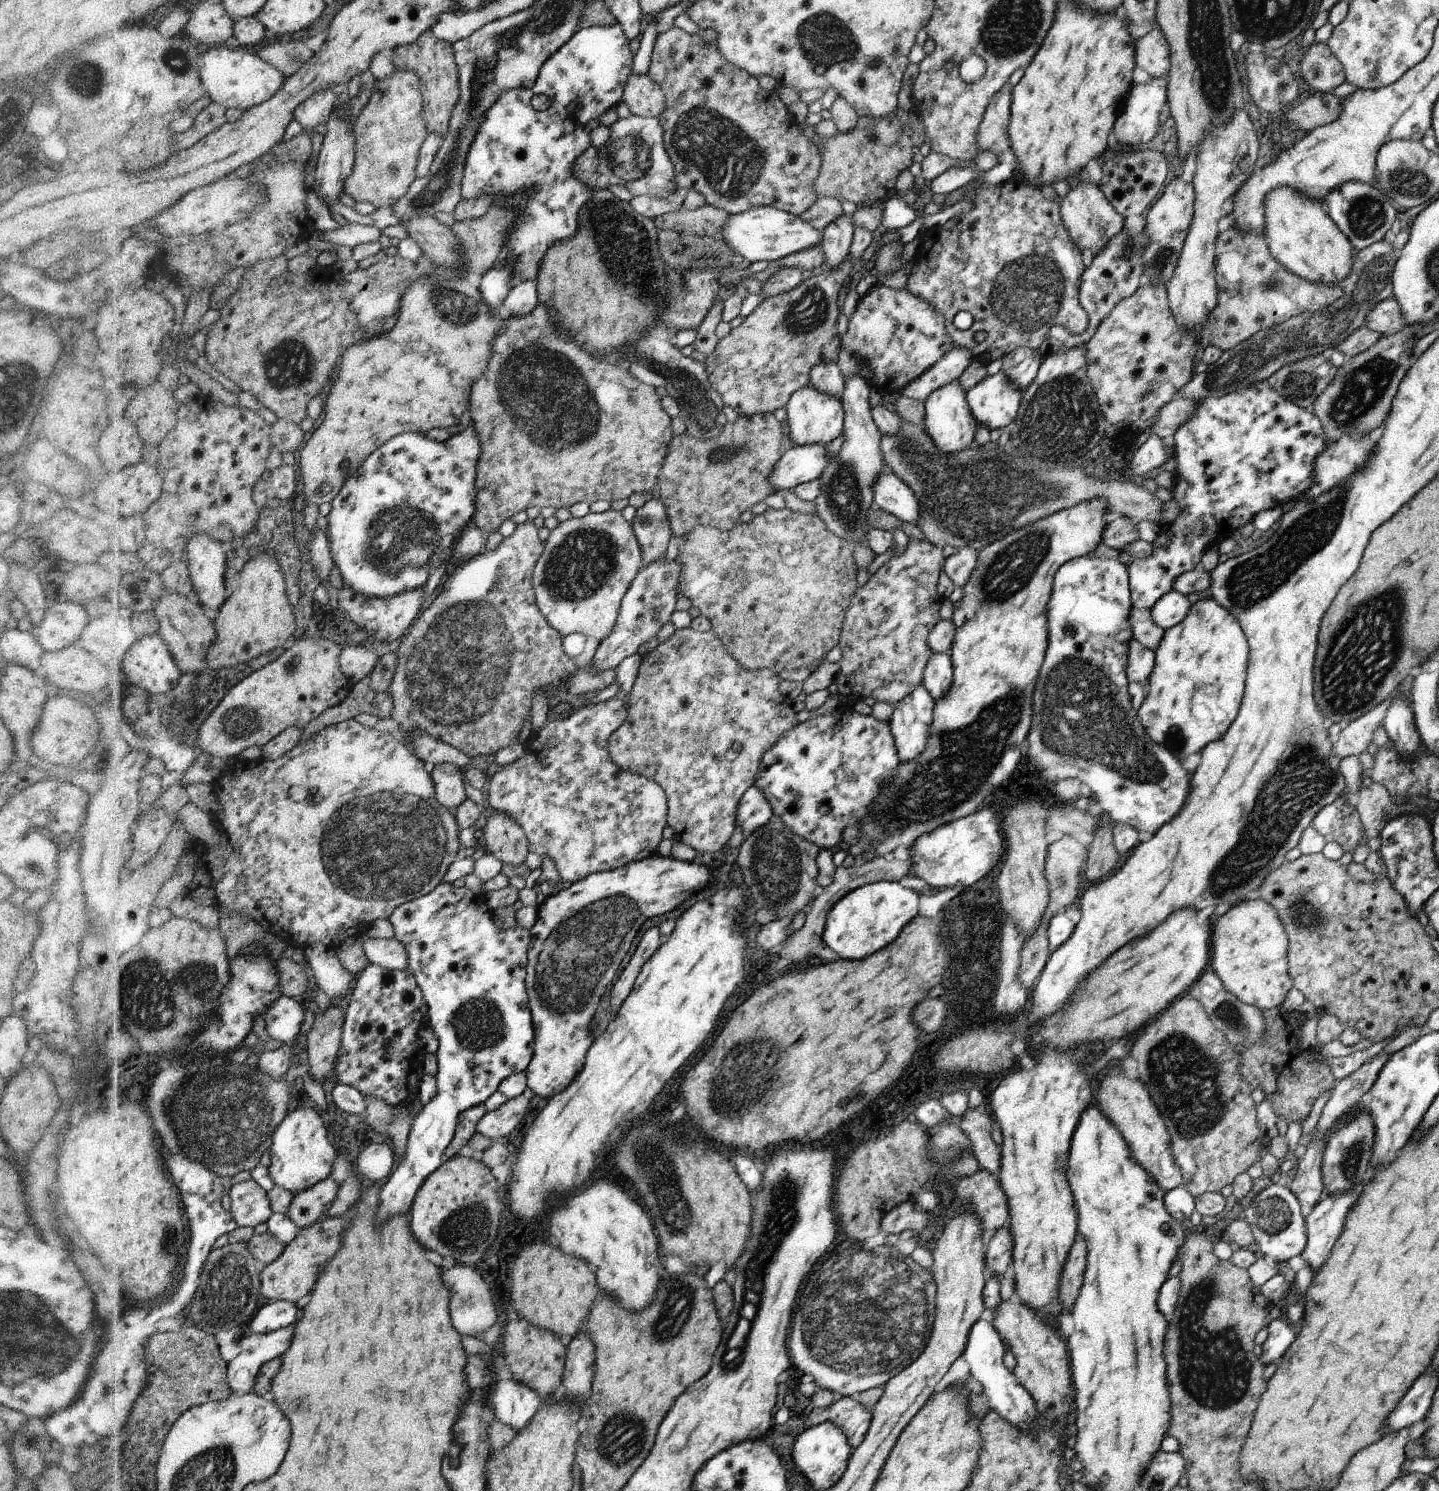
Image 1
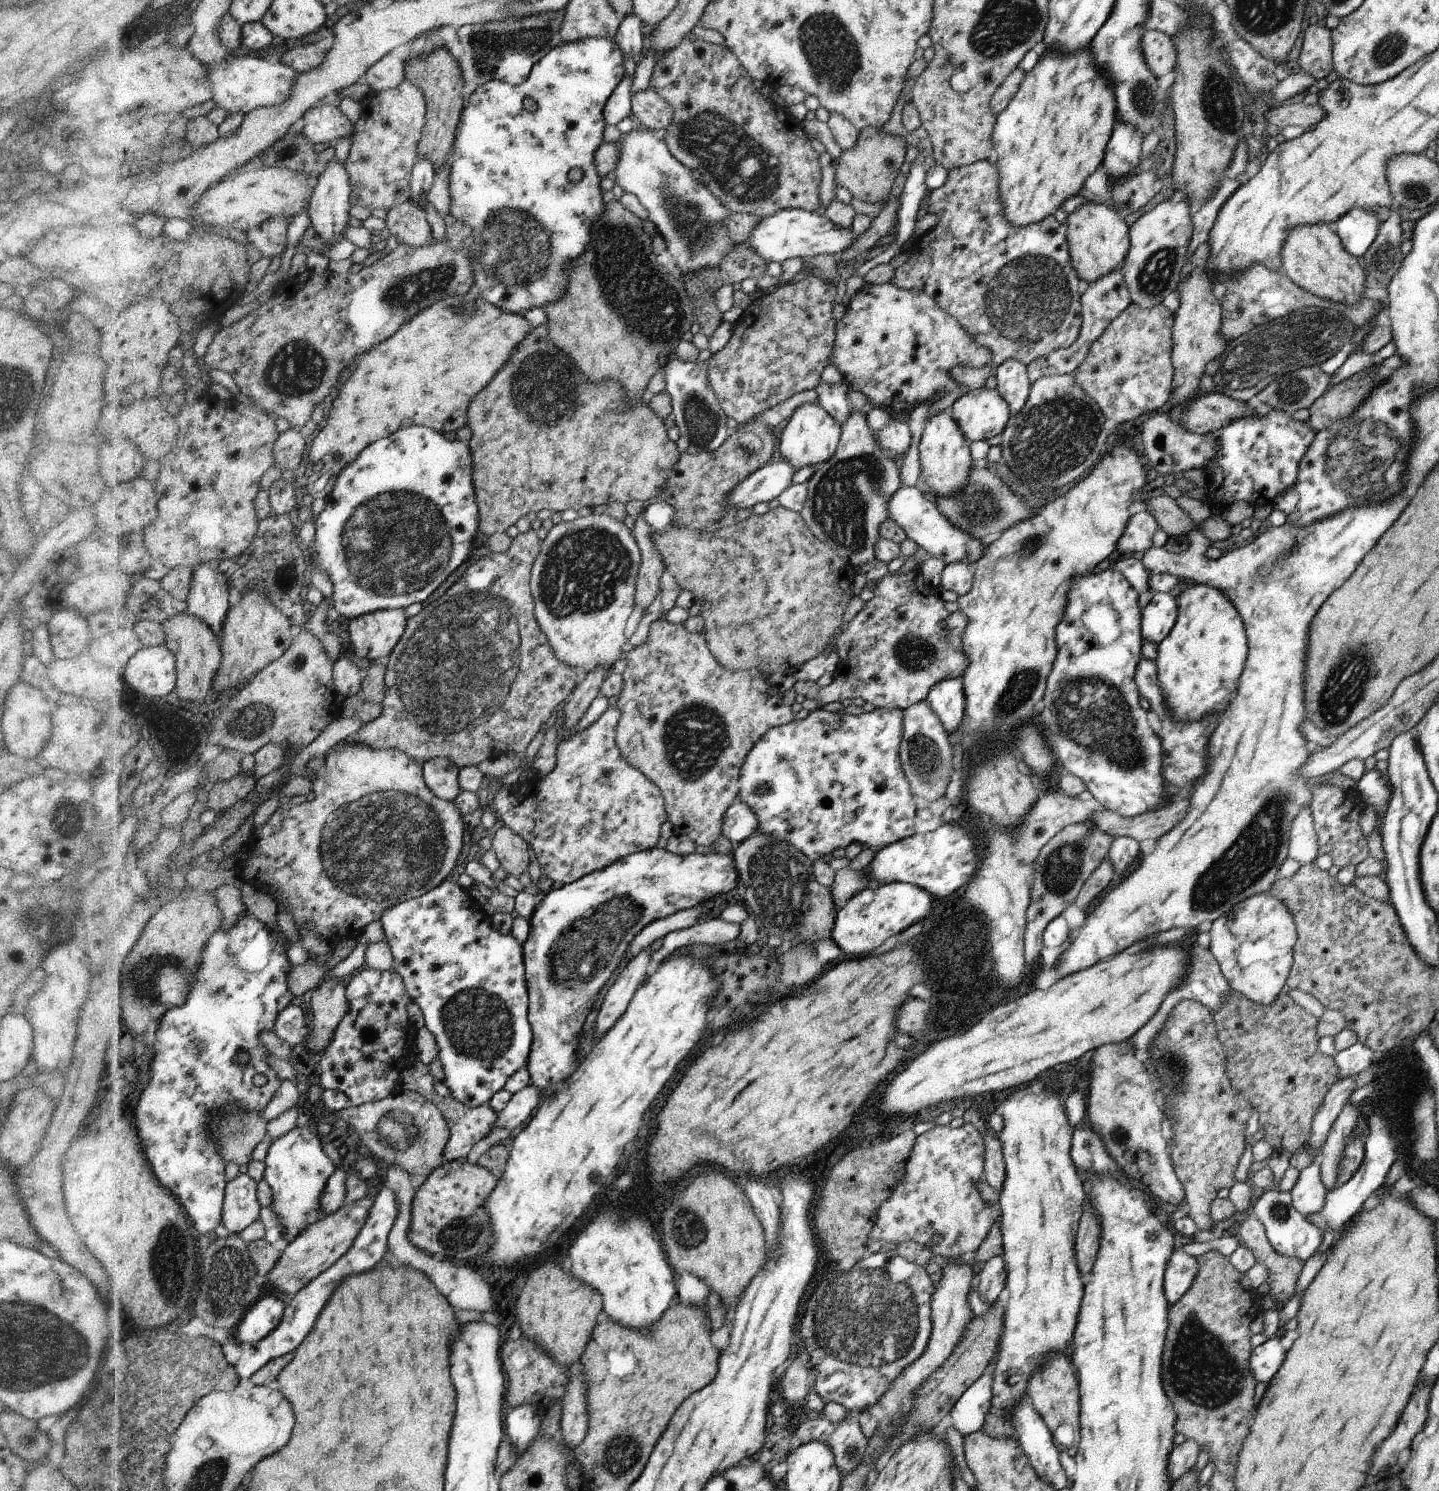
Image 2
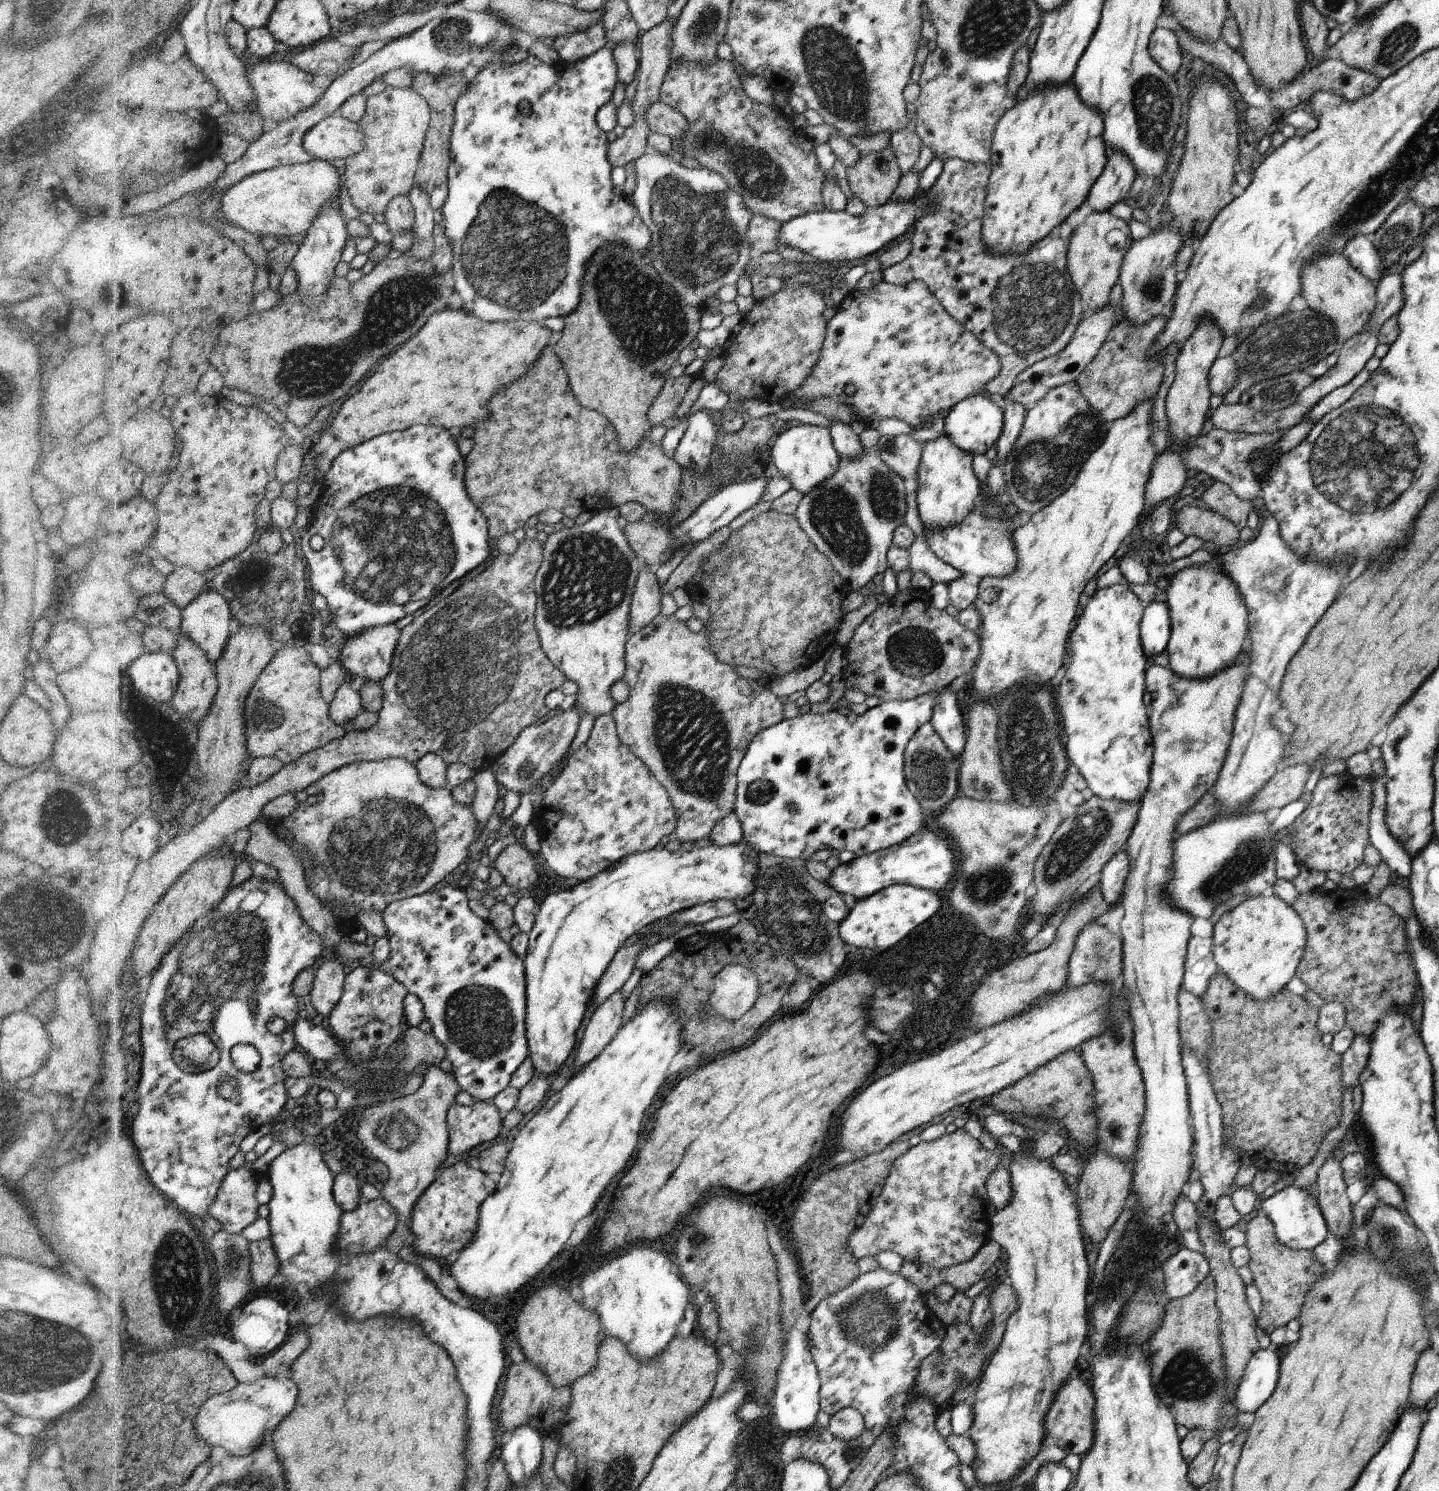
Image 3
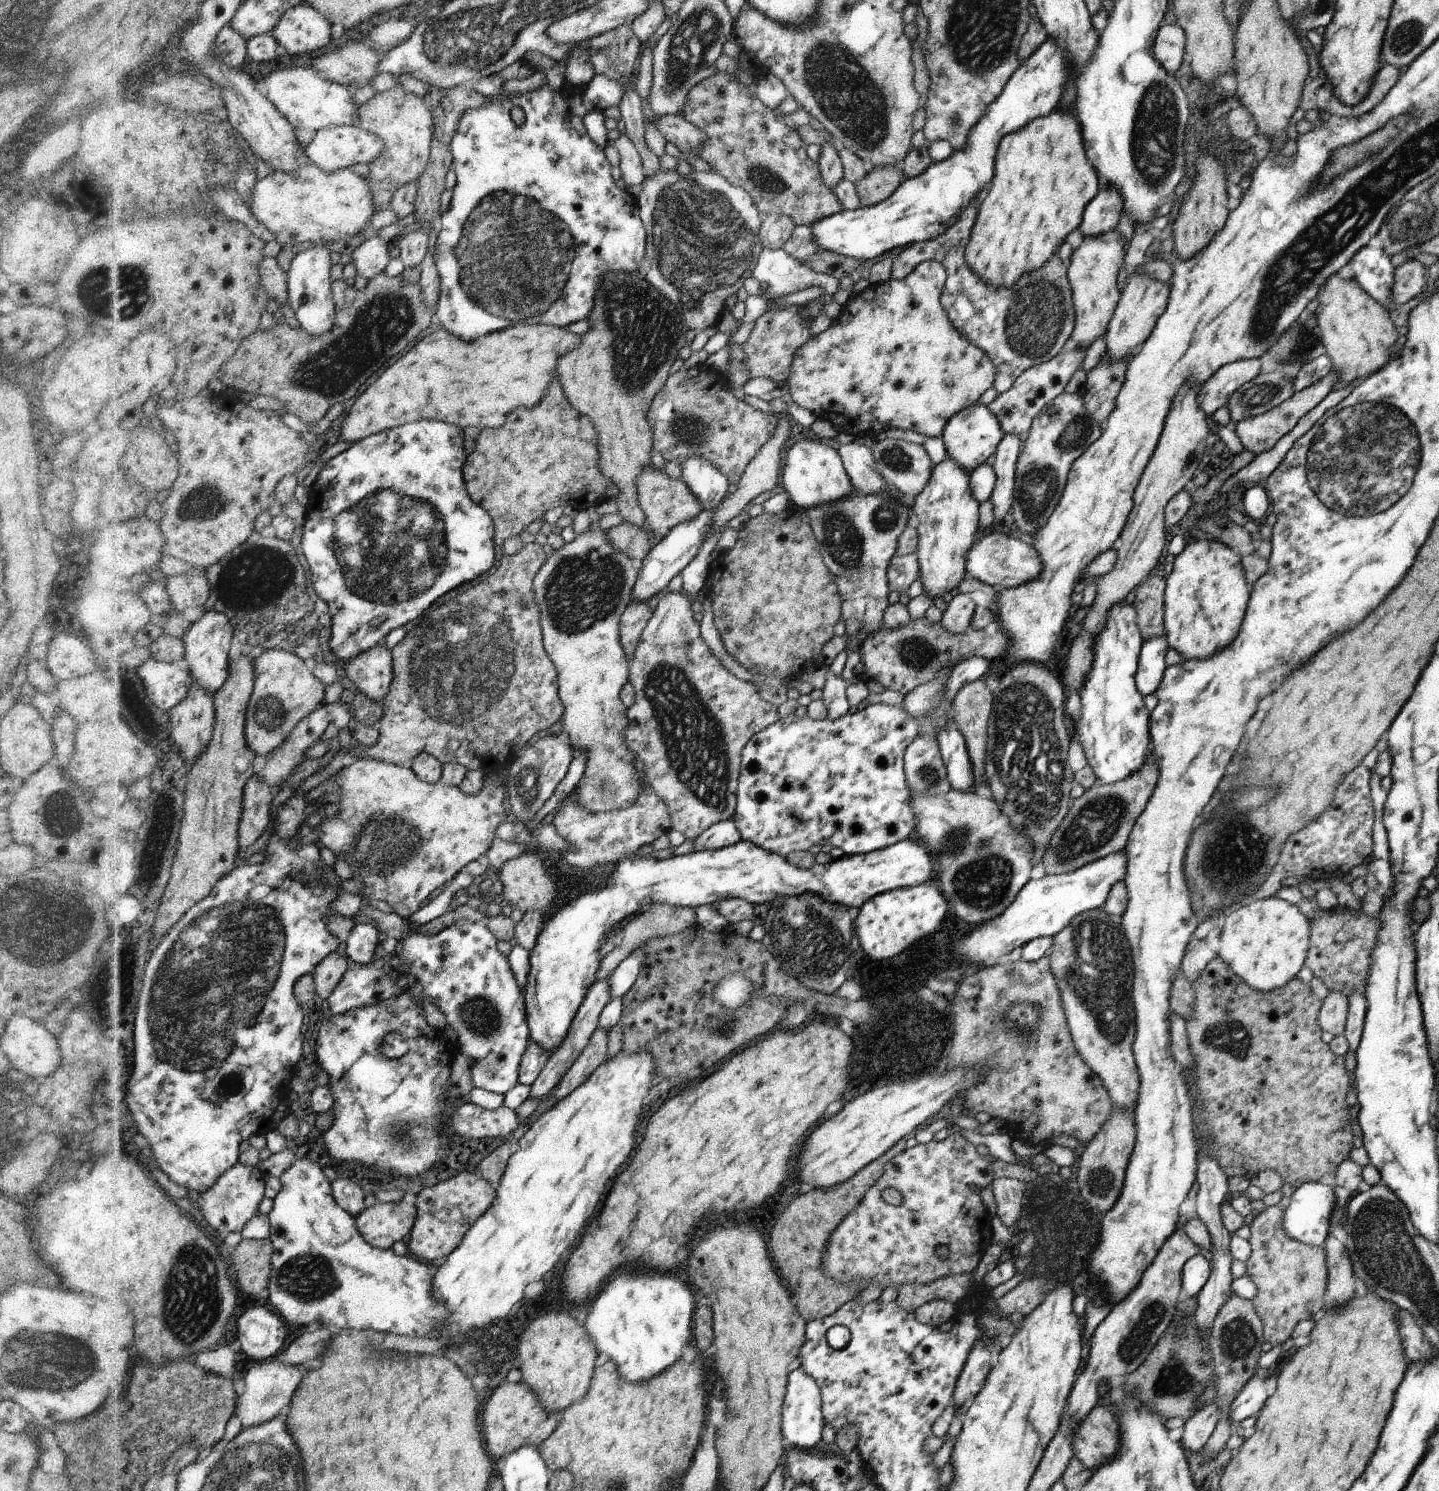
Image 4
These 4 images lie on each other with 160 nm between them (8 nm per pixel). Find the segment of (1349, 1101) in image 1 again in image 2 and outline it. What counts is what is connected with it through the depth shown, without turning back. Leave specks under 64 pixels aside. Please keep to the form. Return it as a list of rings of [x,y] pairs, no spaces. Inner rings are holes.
[[[1348,1100],[1329,1130],[1326,1140],[1322,1143],[1321,1155],[1318,1158],[1319,1173],[1327,1192],[1334,1190],[1337,1186],[1339,1164],[1344,1149],[1352,1141],[1350,1134],[1352,1134],[1352,1130],[1356,1126],[1358,1113],[1358,1109],[1355,1110],[1354,1107],[1350,1106]]]

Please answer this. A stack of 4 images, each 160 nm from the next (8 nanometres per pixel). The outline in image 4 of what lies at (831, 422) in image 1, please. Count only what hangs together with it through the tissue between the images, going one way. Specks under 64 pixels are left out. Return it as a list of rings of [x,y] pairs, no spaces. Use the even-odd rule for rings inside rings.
[[[818,438],[802,439],[792,442],[786,452],[786,465],[782,470],[782,487],[791,497],[792,507],[812,508],[820,504],[830,504],[844,500],[852,494],[853,484],[846,472],[844,462],[836,449],[826,444],[826,440]]]

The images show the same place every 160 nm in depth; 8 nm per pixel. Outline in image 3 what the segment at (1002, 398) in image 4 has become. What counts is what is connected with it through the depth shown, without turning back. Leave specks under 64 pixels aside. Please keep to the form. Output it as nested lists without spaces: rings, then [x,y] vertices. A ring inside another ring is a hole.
[[[1121,302],[1116,306],[1111,304],[1110,306],[1104,306],[1102,310],[1096,310],[1096,312],[1085,311],[1081,325],[1077,328],[1069,347],[1059,354],[1040,360],[1033,367],[1026,368],[1013,383],[1008,398],[1014,400],[1014,402],[1020,402],[1028,411],[1034,407],[1034,404],[1038,403],[1038,400],[1042,400],[1052,388],[1076,382],[1078,376],[1085,372],[1086,368],[1093,363],[1098,352],[1101,351],[1102,344],[1105,344],[1110,332],[1113,330],[1113,322],[1116,320],[1118,312],[1122,312]]]

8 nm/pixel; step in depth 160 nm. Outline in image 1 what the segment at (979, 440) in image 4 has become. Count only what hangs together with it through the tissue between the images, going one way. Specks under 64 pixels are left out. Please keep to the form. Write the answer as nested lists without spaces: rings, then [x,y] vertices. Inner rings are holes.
[[[1000,371],[968,390],[968,403],[980,426],[994,430],[1008,426],[1022,406],[1022,391]]]

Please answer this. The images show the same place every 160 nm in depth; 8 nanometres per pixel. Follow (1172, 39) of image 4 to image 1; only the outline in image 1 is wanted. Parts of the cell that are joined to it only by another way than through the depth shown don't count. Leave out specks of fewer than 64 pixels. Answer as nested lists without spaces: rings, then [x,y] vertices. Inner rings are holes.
[[[1159,27],[1153,28],[1137,42],[1138,66],[1152,77],[1167,76],[1171,65],[1169,44]]]

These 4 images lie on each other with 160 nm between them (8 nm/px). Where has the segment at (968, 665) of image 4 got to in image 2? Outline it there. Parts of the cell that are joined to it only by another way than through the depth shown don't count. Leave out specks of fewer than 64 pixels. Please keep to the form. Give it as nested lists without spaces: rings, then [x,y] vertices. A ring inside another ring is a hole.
[[[818,708],[807,718],[791,720],[762,736],[741,768],[737,799],[753,809],[758,819],[757,832],[789,843],[810,860],[822,859],[852,842],[880,851],[911,837],[918,808],[900,755],[905,710],[875,708],[857,716]]]

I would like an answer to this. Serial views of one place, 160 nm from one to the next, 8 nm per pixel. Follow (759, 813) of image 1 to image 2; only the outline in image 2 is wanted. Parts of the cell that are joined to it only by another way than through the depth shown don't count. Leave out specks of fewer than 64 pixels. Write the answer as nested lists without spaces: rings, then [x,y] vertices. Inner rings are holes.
[[[736,800],[725,815],[722,836],[737,846],[757,832],[758,819],[753,809],[746,803]]]

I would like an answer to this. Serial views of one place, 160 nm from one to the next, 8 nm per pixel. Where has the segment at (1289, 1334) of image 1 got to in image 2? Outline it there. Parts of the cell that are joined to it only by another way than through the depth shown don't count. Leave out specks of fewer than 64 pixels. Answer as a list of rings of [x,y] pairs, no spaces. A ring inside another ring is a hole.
[[[1281,1334],[1254,1348],[1253,1355],[1249,1358],[1249,1369],[1257,1383],[1269,1384],[1282,1366],[1287,1352],[1281,1346],[1280,1339]]]

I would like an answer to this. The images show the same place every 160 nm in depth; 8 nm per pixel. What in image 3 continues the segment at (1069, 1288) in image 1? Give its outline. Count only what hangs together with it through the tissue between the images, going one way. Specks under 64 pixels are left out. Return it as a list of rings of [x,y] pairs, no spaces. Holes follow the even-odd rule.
[[[1098,1149],[1090,1158],[1087,1158],[1086,1166],[1079,1178],[1078,1196],[1080,1196],[1082,1230],[1091,1243],[1100,1244],[1106,1238],[1108,1230],[1113,1228],[1120,1214],[1130,1203],[1132,1179],[1132,1168],[1103,1150]]]

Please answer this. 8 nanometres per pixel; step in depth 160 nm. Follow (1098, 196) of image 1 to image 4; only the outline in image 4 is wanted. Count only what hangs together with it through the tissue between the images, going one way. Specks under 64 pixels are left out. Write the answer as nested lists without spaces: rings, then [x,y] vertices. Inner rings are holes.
[[[1114,228],[1107,234],[1100,236],[1084,236],[1082,244],[1072,252],[1067,262],[1068,278],[1073,288],[1073,304],[1076,306],[1076,327],[1071,336],[1070,343],[1078,348],[1086,348],[1096,342],[1100,336],[1106,333],[1106,326],[1114,314],[1116,302],[1120,297],[1118,292],[1118,270],[1124,264],[1128,242],[1121,237],[1119,231]]]

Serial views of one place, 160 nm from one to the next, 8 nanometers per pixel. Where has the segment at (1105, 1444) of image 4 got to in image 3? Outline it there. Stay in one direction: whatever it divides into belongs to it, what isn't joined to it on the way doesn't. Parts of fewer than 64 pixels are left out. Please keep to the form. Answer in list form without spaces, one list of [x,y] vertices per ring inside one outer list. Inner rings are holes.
[[[1080,1378],[1058,1388],[1054,1403],[1050,1406],[1050,1411],[1046,1412],[1046,1434],[1049,1443],[1061,1448],[1067,1455],[1080,1456],[1090,1451],[1094,1442],[1094,1396]]]

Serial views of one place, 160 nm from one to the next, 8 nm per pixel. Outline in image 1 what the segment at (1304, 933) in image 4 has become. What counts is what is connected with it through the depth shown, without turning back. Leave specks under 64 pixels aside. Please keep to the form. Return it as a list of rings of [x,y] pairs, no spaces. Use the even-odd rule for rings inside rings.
[[[1262,898],[1242,900],[1215,915],[1210,966],[1228,992],[1247,1005],[1254,1005],[1262,1011],[1282,1006],[1288,990],[1293,988],[1293,979],[1289,975],[1289,951],[1288,932],[1277,909]]]

